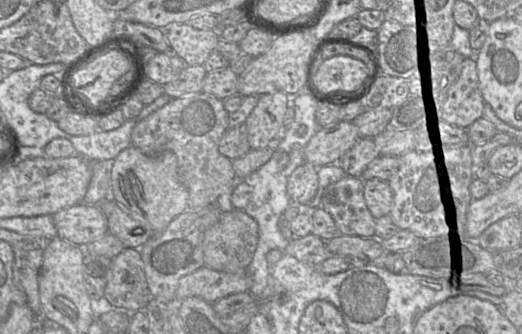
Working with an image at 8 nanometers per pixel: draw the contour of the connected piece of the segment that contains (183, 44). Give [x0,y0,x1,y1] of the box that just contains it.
[162,23,219,66]

